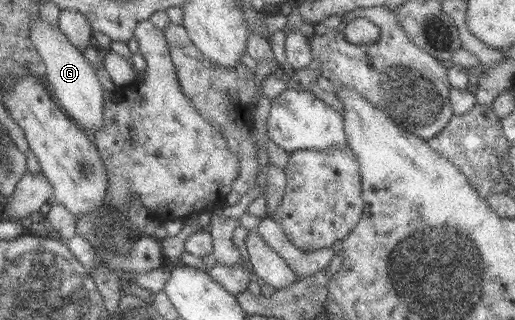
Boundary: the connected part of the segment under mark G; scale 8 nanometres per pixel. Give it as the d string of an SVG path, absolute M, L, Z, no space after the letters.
M36 16L29 25L29 36L45 63L46 81L52 89L52 95L60 101L58 105L74 123L93 138L95 131L105 126L103 105L108 95L104 94L102 84L91 63L82 56L82 52L75 45L70 43L58 23L51 25L41 16Z

